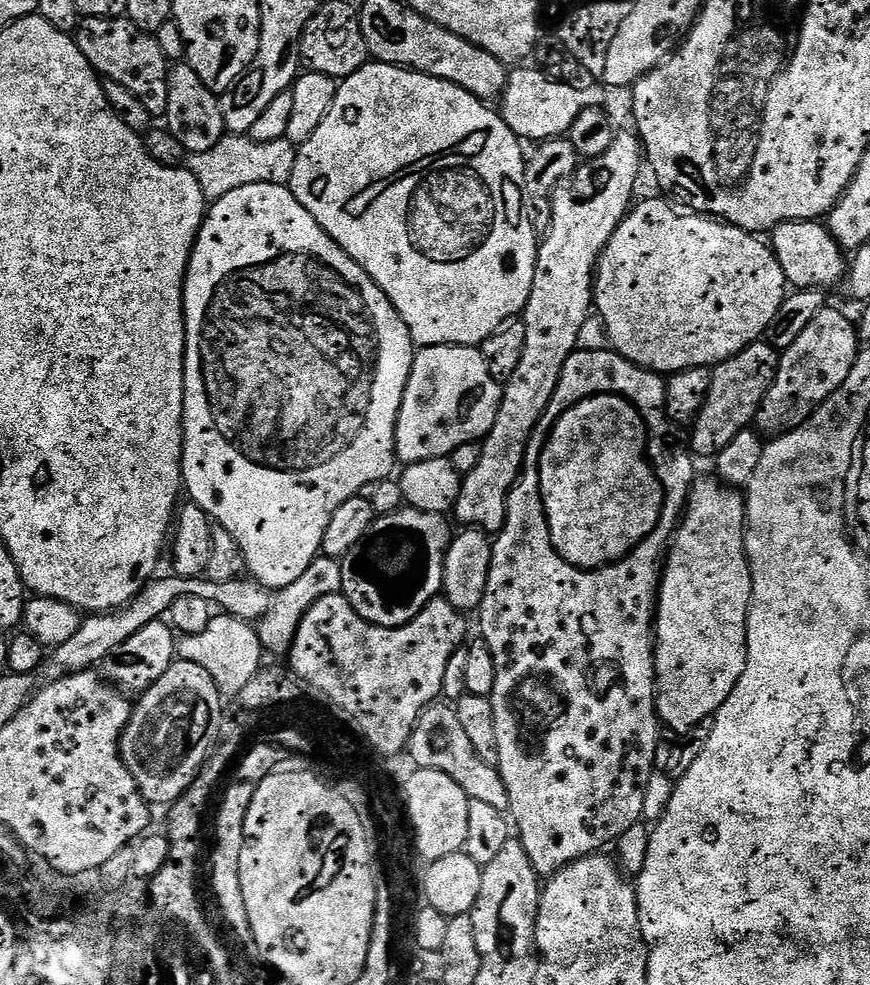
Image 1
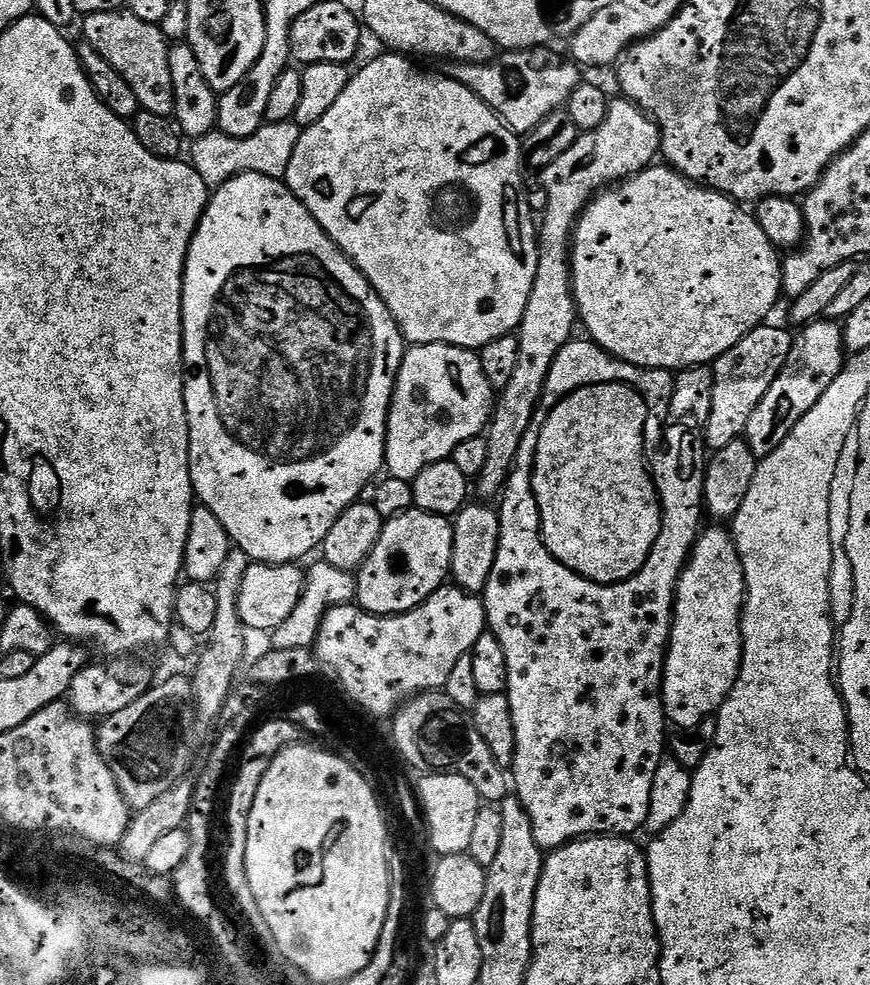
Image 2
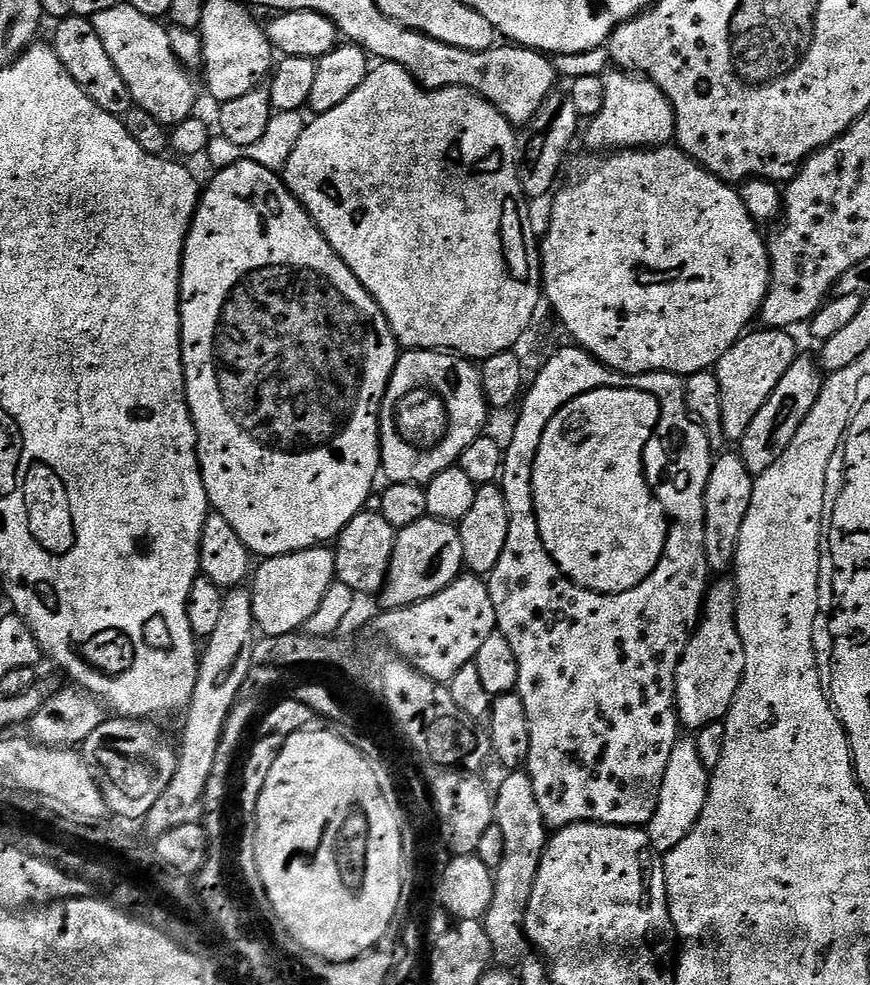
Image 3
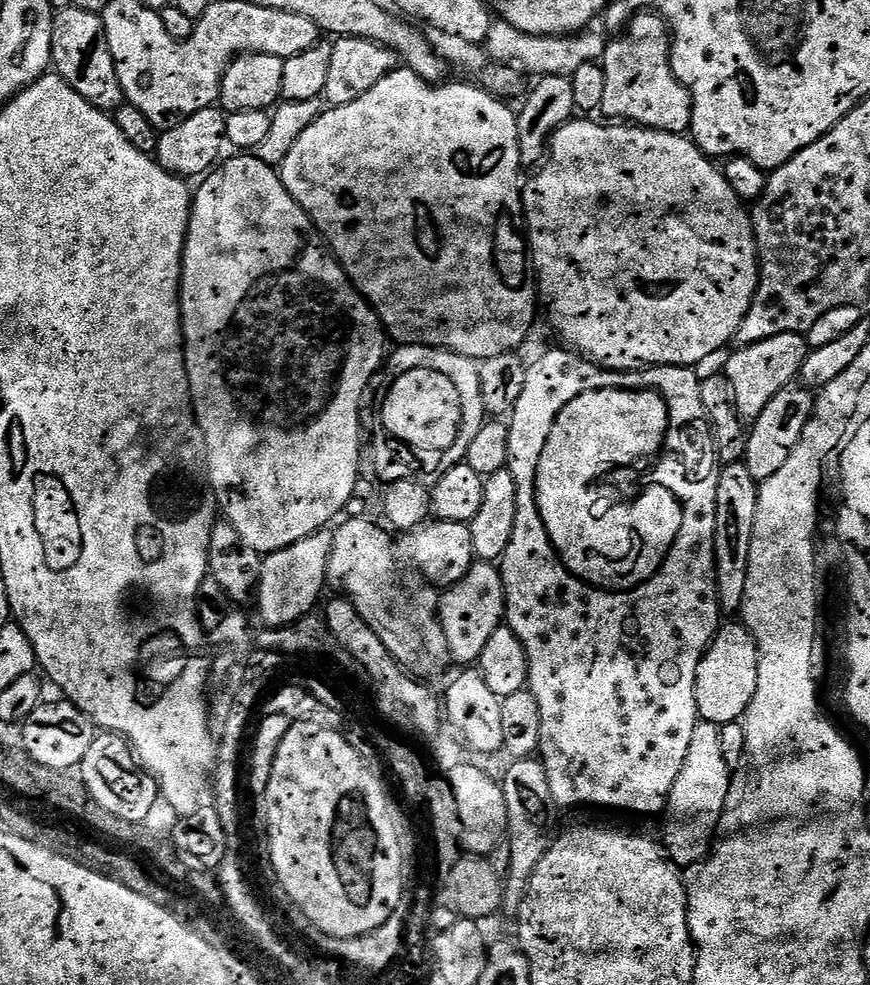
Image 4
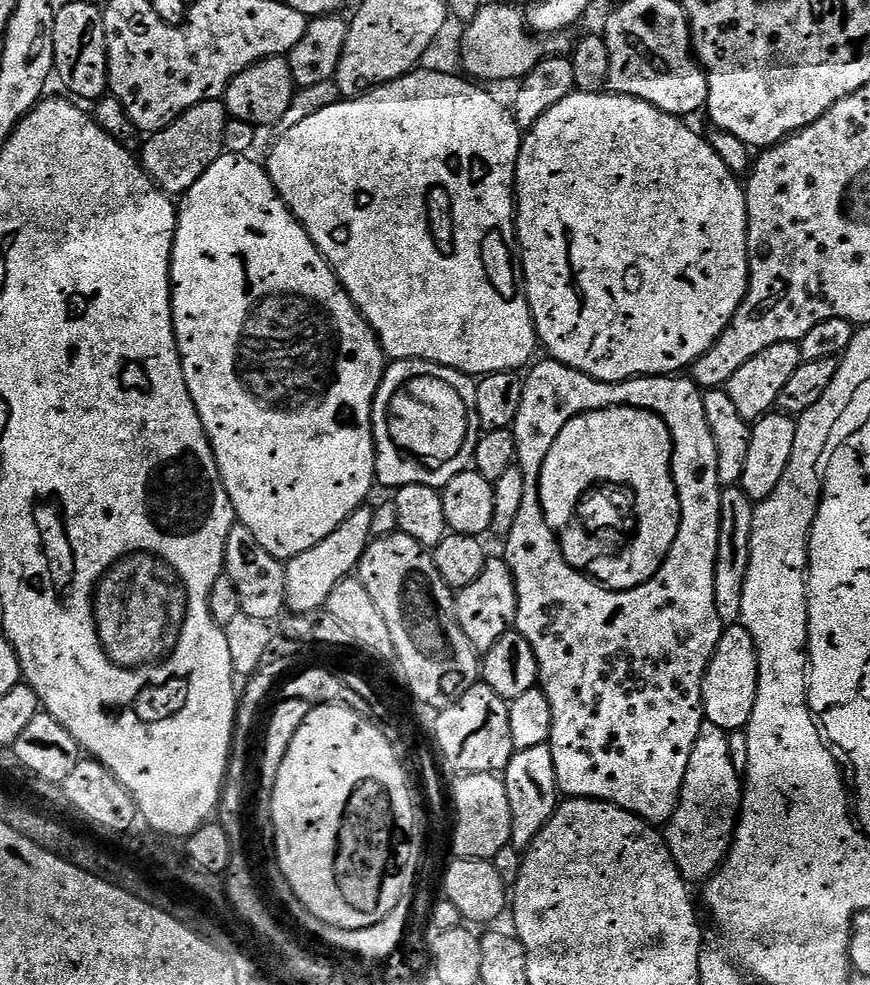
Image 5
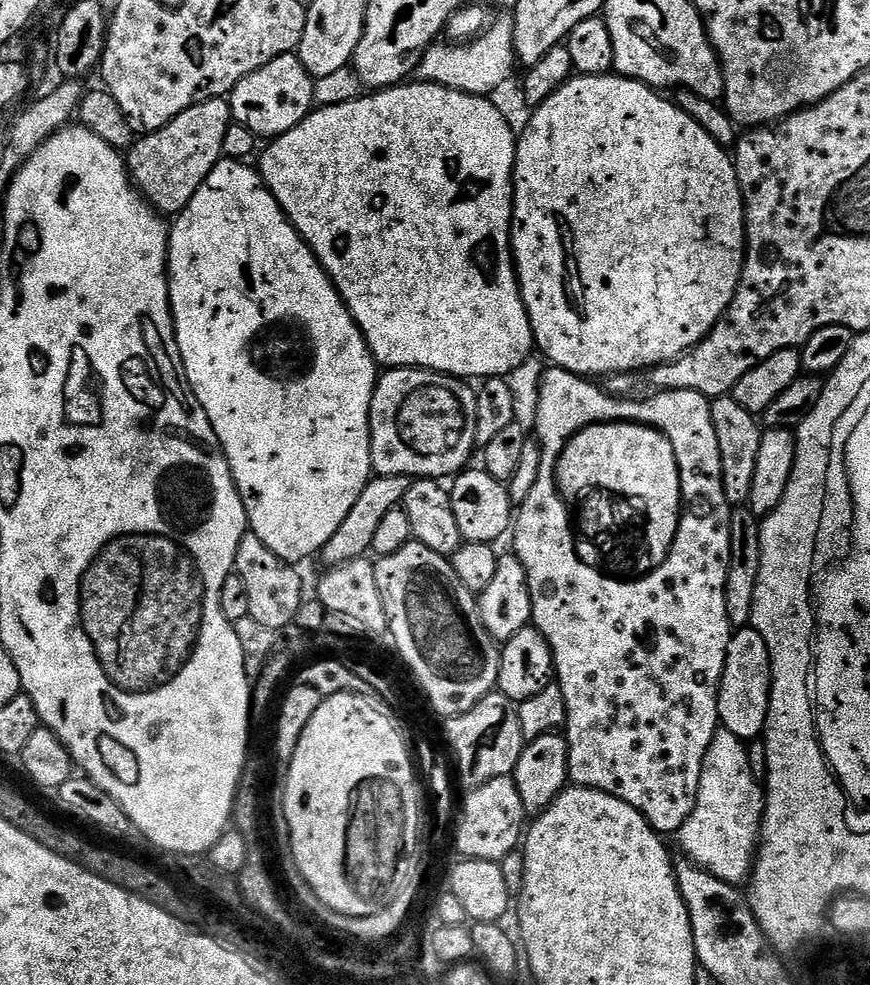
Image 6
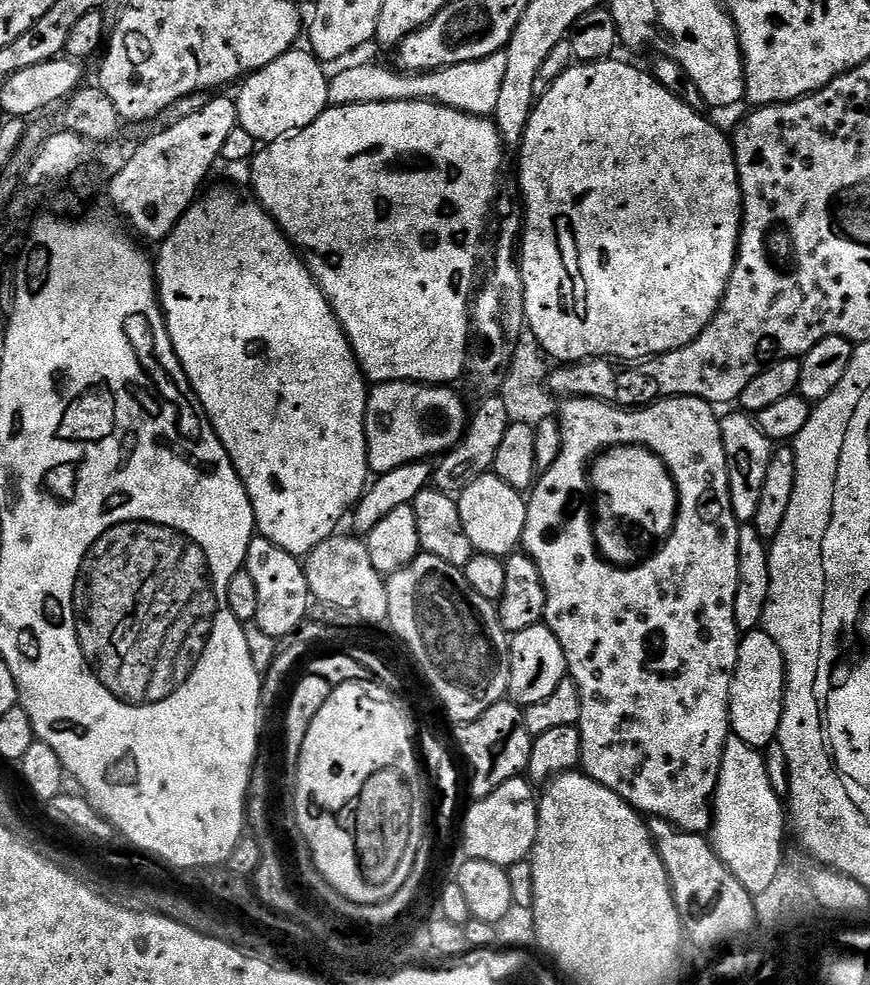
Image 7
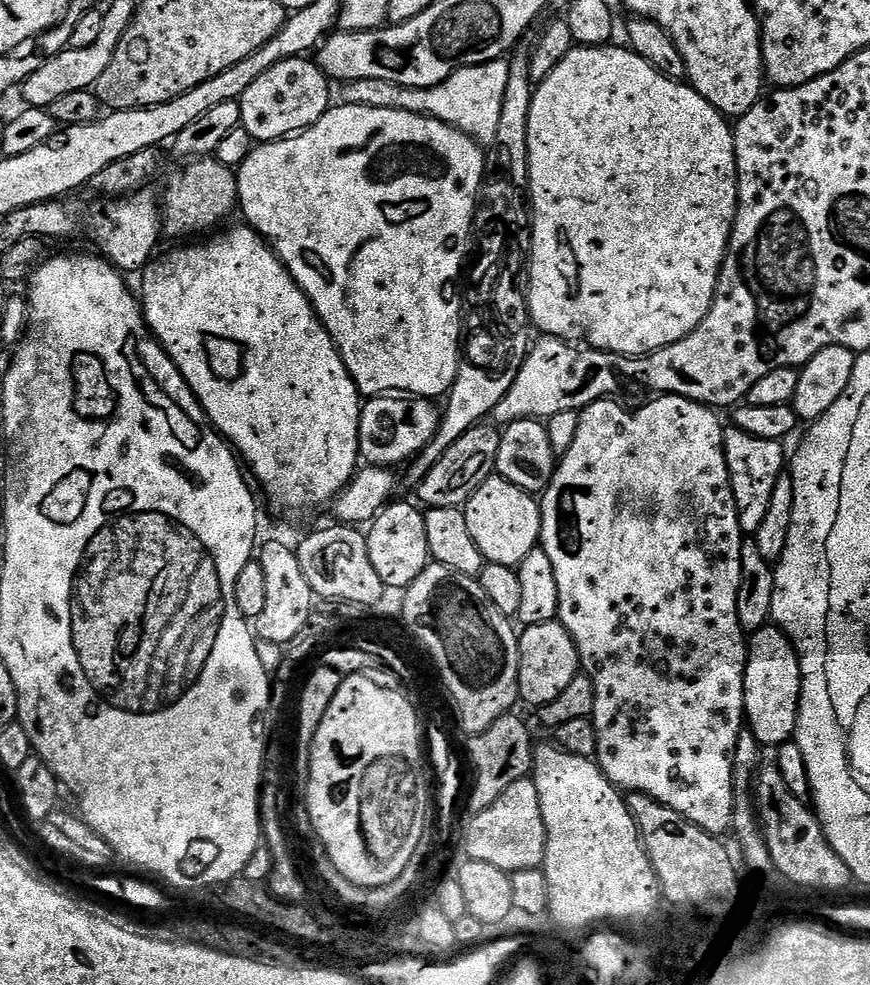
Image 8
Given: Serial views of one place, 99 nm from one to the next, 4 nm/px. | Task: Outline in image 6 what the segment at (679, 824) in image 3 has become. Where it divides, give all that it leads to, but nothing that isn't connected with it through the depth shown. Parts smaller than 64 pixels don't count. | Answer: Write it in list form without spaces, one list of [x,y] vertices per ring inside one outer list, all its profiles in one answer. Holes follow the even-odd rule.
[[[724,727],[717,729],[703,759],[695,808],[676,833],[687,859],[714,877],[738,886],[745,883],[755,865],[766,794],[750,766],[747,743]]]

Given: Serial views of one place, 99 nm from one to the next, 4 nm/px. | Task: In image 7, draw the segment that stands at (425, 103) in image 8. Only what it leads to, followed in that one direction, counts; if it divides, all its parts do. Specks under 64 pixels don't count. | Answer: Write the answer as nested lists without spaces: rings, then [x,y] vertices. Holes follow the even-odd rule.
[[[504,51],[474,62],[462,62],[433,72],[391,72],[380,64],[352,64],[333,75],[328,82],[328,103],[332,106],[355,104],[389,104],[399,100],[429,100],[471,116],[491,117],[498,106],[502,78],[506,78]]]

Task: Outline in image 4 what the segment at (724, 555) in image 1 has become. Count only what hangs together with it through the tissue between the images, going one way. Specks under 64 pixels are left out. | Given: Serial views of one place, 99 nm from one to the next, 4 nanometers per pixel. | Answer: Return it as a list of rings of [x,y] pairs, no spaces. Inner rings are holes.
[[[717,635],[698,662],[696,675],[690,681],[690,700],[694,711],[705,724],[735,725],[743,715],[756,680],[756,646],[751,642],[727,640]]]

